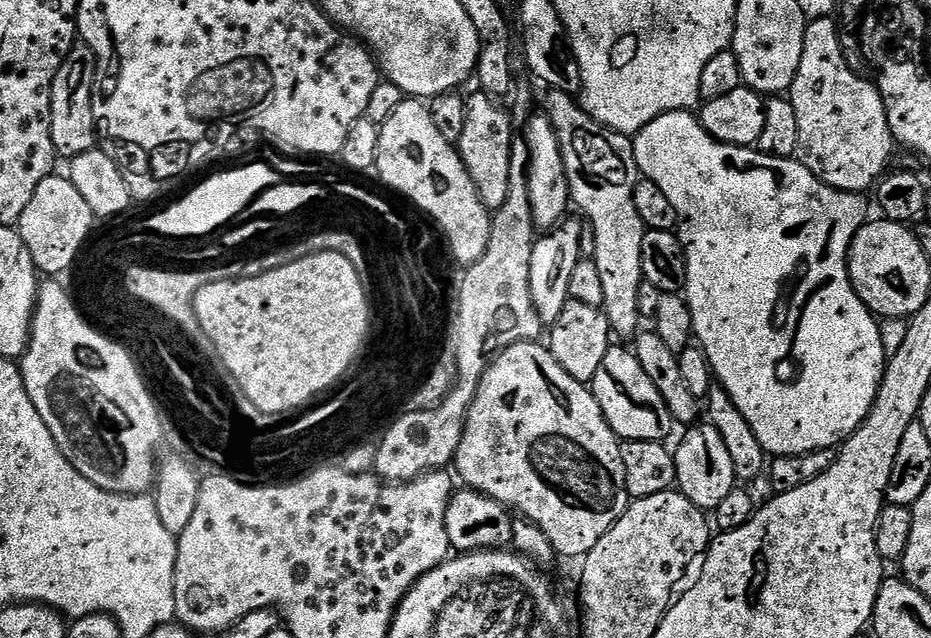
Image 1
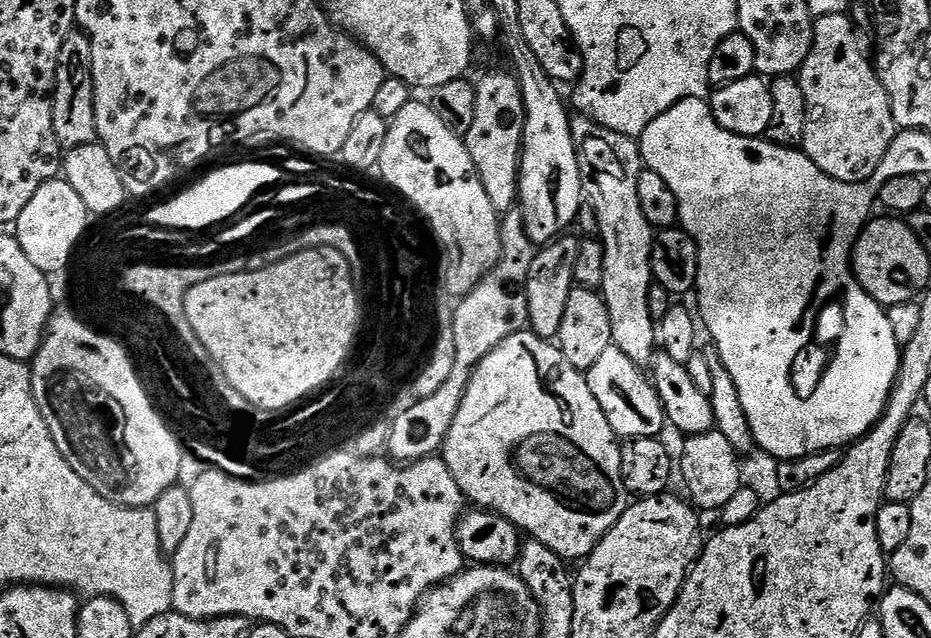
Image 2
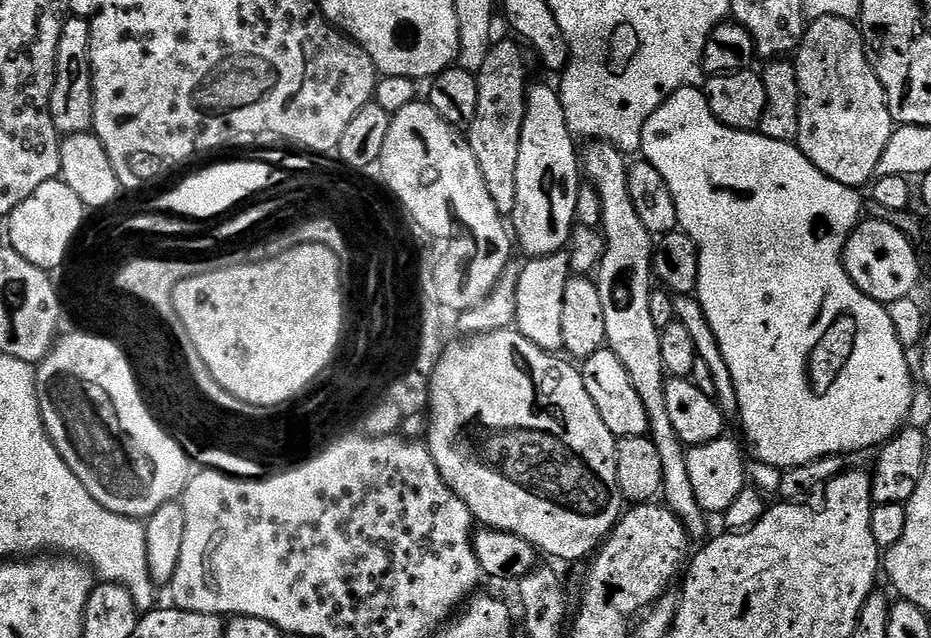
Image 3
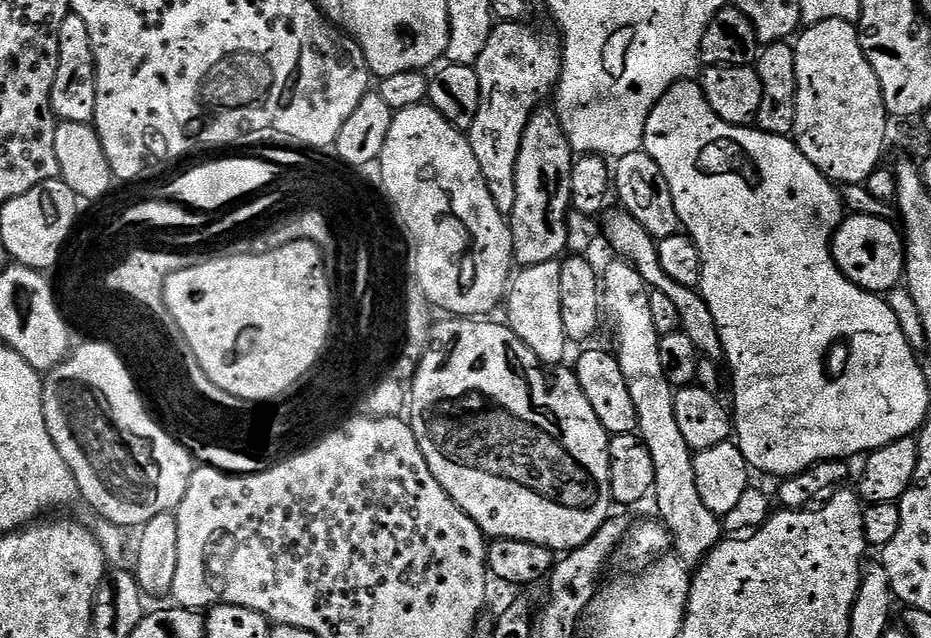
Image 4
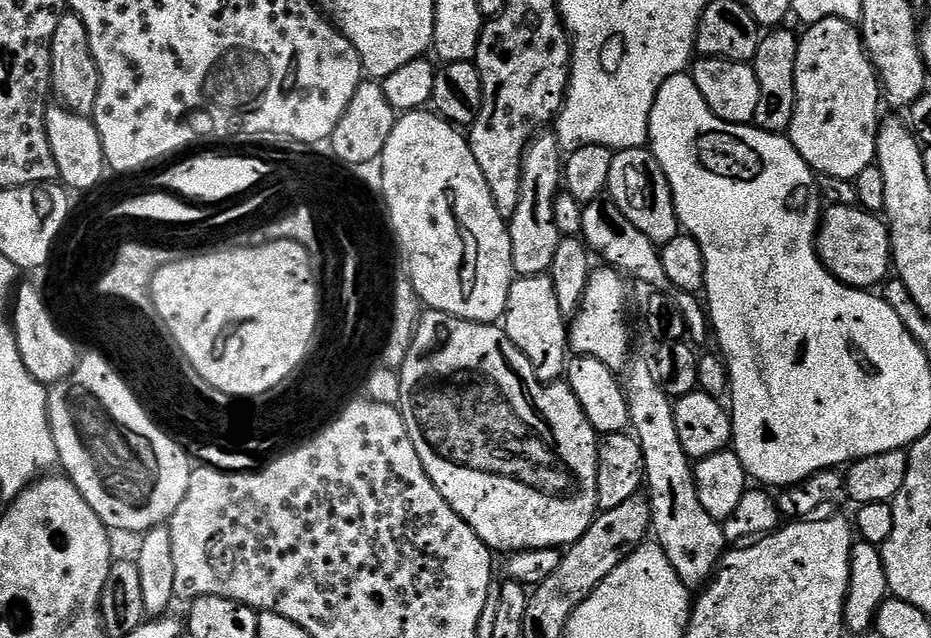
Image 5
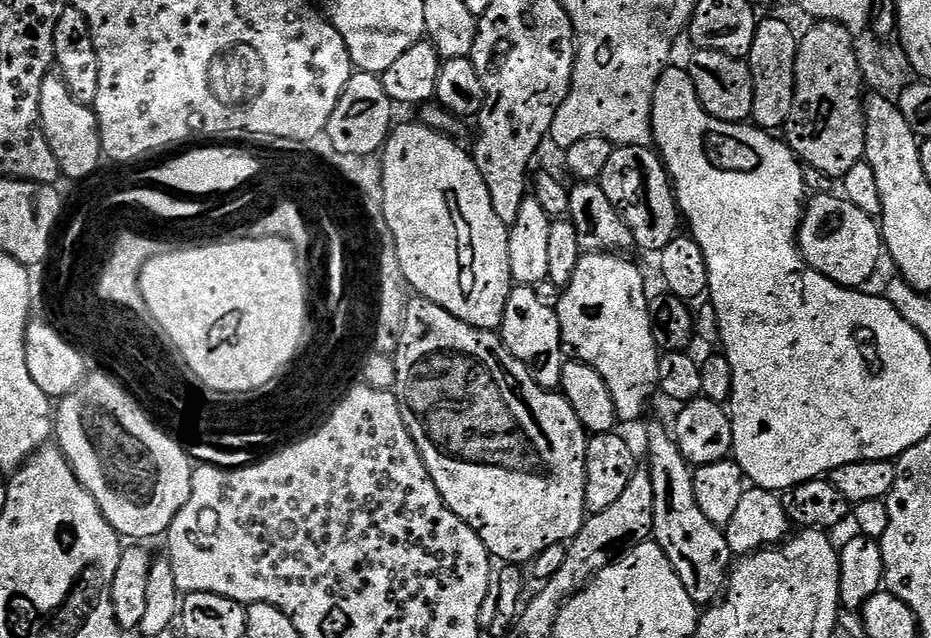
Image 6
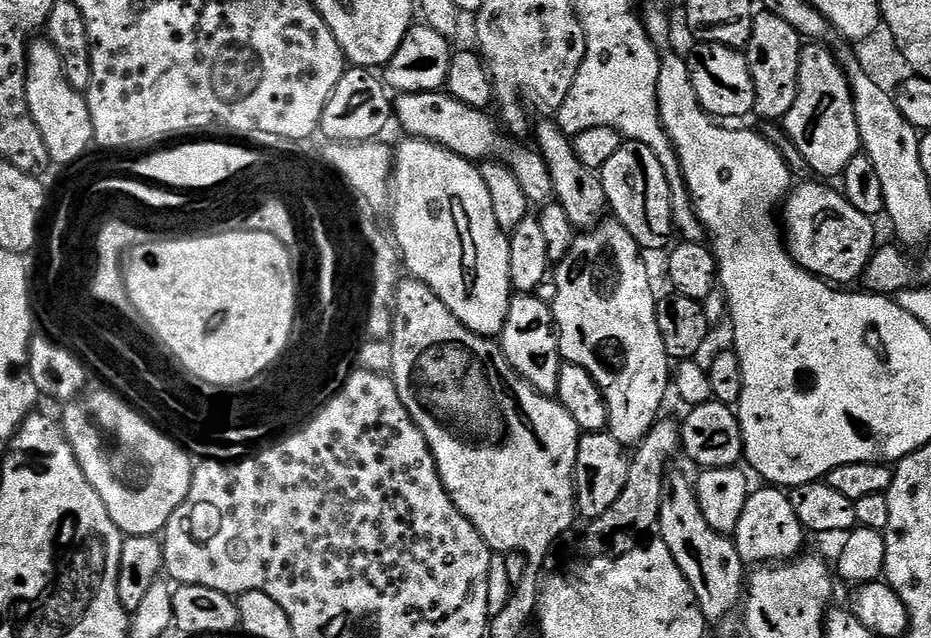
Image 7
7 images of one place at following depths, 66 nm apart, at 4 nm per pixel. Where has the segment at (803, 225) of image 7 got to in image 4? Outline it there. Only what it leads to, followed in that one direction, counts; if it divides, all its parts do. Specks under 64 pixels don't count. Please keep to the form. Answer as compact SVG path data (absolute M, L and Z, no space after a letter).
M848 214L832 236L832 261L845 278L865 292L887 294L904 279L904 237L893 224L880 216Z

